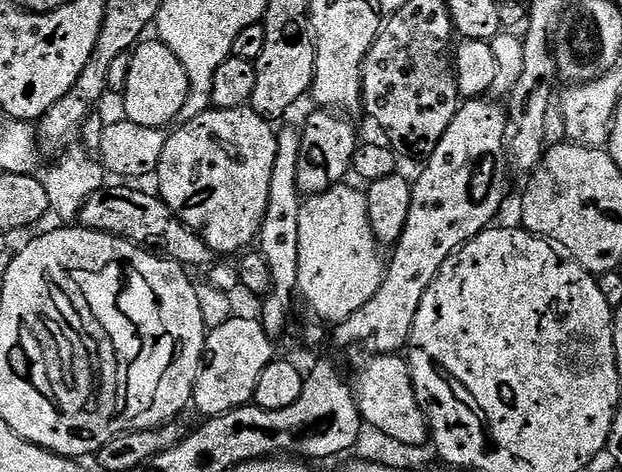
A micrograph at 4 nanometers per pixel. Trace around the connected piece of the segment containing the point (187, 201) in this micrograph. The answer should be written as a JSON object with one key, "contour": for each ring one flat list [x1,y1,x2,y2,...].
{"contour":[[249,106,235,110,213,108,199,114,199,118,191,118,191,122,174,127,165,137,163,158,159,158,155,173,156,191,161,201,187,227,195,230,207,246,211,246,214,254,240,253,261,235,263,218,267,214,267,198,271,194,271,170,275,170,277,132,273,127,270,121]]}

